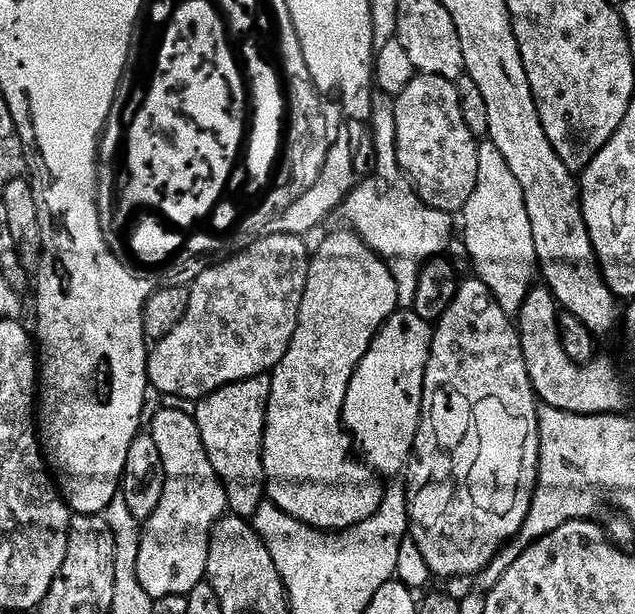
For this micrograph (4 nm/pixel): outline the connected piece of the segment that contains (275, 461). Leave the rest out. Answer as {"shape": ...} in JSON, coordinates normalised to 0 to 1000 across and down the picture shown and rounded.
{"shape":[[[554,373],[531,375],[526,381],[518,381],[506,394],[506,402],[491,409],[487,422],[487,441],[483,443],[483,469],[477,476],[477,495],[471,502],[471,521],[465,534],[465,547],[455,555],[452,573],[446,586],[427,606],[430,624],[424,640],[424,663],[417,673],[417,715],[414,717],[414,762],[417,764],[417,801],[422,816],[433,819],[439,827],[468,847],[493,857],[498,863],[550,863],[551,858],[583,844],[603,821],[608,787],[575,754],[567,744],[550,746],[550,738],[557,738],[559,728],[554,713],[550,712],[548,700],[543,699],[543,647],[546,632],[553,625],[553,612],[559,612],[559,599],[572,586],[578,567],[587,557],[587,550],[600,539],[600,531],[624,511],[628,500],[625,497],[625,467],[628,461],[613,440],[613,428],[605,420],[597,419],[567,384],[557,381]]]}

